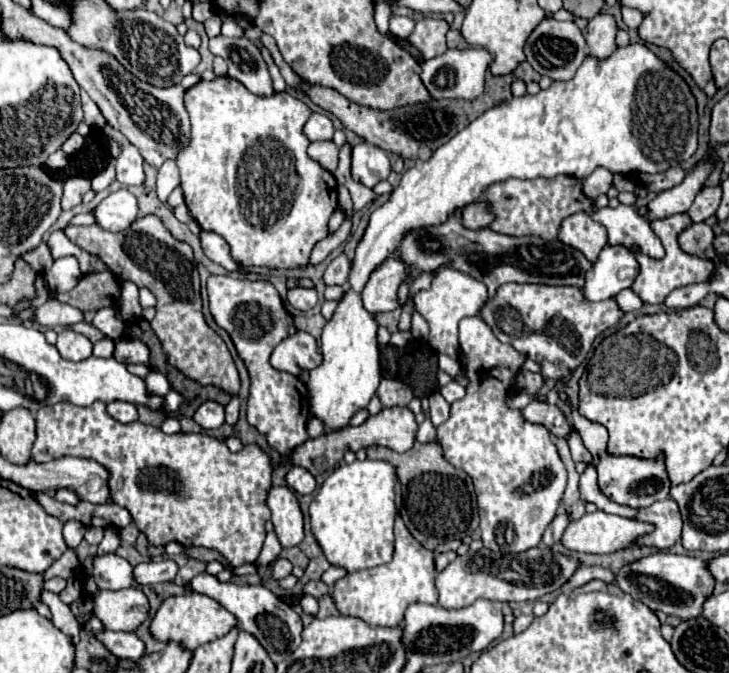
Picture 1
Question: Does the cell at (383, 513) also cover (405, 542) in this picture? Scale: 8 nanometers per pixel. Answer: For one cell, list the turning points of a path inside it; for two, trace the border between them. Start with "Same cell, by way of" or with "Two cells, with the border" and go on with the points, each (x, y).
Two cells, with the border (347, 573), (375, 568), (392, 560), (395, 548), (393, 525), (397, 515), (397, 508), (395, 507), (395, 483), (397, 479)

